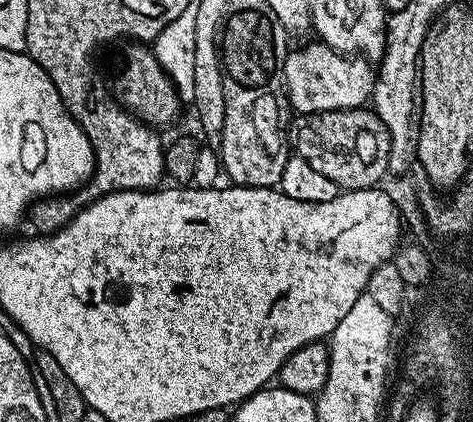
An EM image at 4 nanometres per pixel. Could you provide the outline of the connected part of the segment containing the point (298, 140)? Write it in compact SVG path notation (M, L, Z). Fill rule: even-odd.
M367 107L296 116L290 123L289 144L294 156L305 159L309 167L321 171L325 179L333 179L343 191L369 189L388 176L391 136L385 123Z

